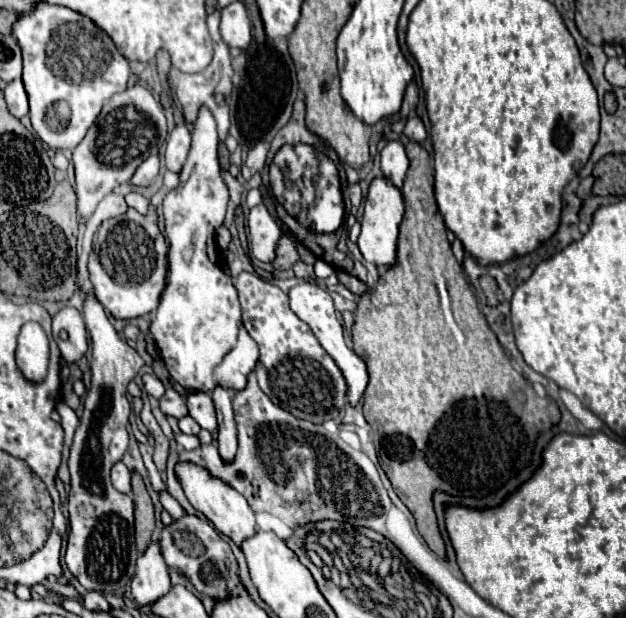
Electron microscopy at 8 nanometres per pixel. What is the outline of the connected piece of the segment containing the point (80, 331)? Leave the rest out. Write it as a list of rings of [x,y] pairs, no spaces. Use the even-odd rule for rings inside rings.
[[[64,307],[52,317],[54,341],[66,365],[78,363],[88,351],[88,333],[84,329],[84,317],[74,307]]]

